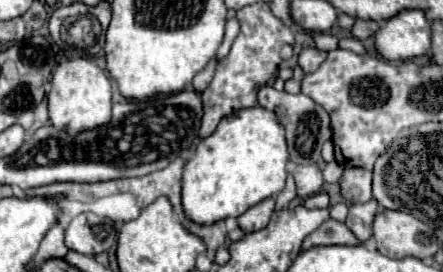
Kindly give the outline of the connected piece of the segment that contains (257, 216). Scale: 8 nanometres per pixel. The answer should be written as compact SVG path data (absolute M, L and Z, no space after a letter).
M266 198L260 204L256 204L250 210L246 210L242 216L238 216L238 224L240 224L240 228L244 232L262 230L268 224L272 212L274 212L274 200L272 198Z

